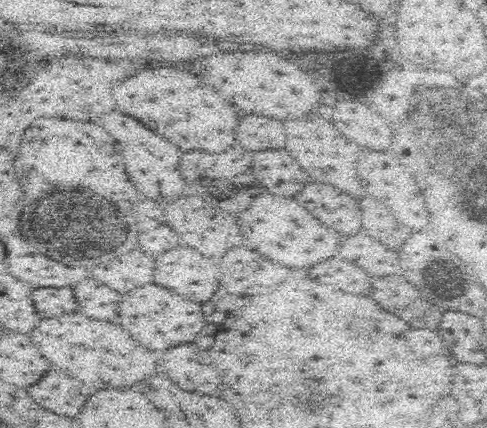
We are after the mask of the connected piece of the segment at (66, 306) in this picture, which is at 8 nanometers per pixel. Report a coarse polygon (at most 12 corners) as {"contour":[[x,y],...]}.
{"contour":[[30,286],[39,317],[76,311],[69,287]]}

